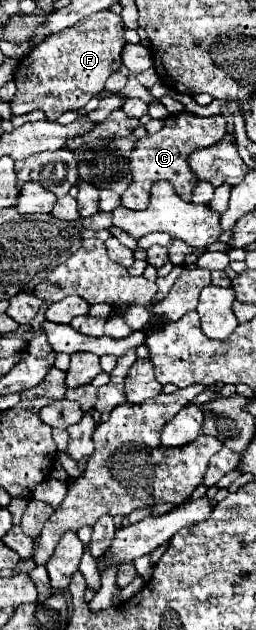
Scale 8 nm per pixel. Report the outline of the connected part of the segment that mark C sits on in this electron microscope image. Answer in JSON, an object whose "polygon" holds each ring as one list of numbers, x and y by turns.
{"polygon":[[186,111,168,115,164,127,154,135,142,137,136,149,132,151,130,155,132,183,122,195,122,205,128,209,146,209,150,203,150,191,158,181,170,181,176,195,180,195,180,199,184,201,190,201,192,189,196,185,196,177,190,173,190,167,186,165,186,157,192,153,192,149,202,149,218,143,224,137,224,133,226,133,226,121,222,115,198,117]]}

